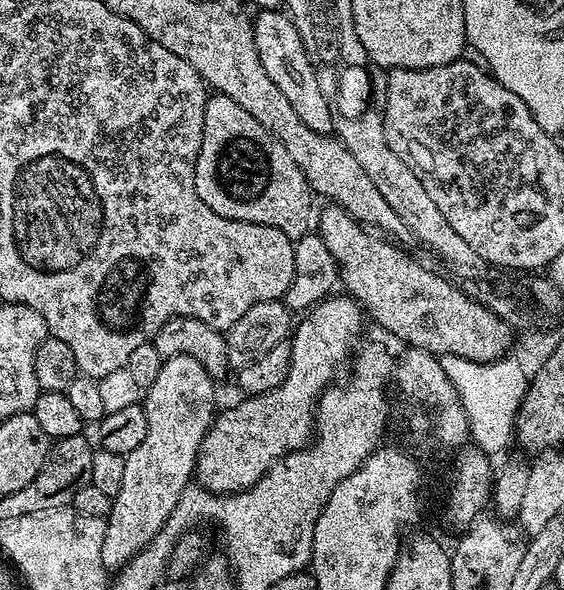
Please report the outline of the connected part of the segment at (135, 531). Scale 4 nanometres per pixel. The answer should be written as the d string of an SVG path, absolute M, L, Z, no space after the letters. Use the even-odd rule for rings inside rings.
M173 355L164 360L157 379L145 391L141 404L145 411L145 439L125 457L125 476L121 482L121 491L111 502L111 512L106 516L105 543L101 543L101 563L108 571L119 571L138 553L142 553L152 544L163 524L173 513L181 493L193 481L195 461L199 457L199 448L217 416L215 409L215 385L205 367L193 355Z

